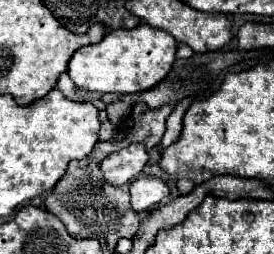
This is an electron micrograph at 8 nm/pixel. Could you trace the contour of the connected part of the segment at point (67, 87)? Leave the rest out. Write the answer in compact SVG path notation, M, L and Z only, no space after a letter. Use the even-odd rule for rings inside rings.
M63 73L57 81L57 89L71 101L89 101L89 93L85 95L83 91L77 91L77 87L73 85L73 81L67 77L67 73Z

